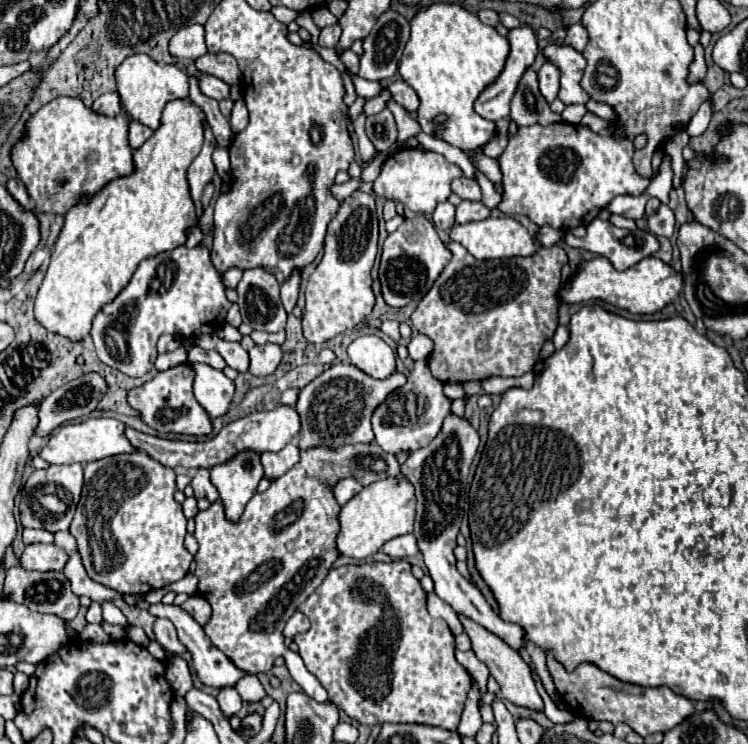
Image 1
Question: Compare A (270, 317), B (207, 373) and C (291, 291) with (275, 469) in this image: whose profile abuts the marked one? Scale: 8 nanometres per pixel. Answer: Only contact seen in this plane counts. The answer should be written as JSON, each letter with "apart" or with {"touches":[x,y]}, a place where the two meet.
{"A":"apart","B":"apart","C":"apart"}

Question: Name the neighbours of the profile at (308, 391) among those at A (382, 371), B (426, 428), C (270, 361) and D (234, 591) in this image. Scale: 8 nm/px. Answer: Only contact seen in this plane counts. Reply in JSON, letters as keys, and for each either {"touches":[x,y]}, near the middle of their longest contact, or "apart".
{"A":{"touches":[369,374]},"B":{"touches":[379,404]},"C":"apart","D":{"touches":[337,446]}}

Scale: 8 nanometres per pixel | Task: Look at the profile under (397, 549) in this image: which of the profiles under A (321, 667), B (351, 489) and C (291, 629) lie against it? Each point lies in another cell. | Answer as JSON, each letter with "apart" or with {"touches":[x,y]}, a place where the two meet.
{"A":{"touches":[395,559]},"B":"apart","C":"apart"}

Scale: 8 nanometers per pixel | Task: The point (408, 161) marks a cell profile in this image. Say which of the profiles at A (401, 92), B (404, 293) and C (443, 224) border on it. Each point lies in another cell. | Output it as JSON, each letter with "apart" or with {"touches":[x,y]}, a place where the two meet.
{"A":"apart","B":{"touches":[422,214]},"C":{"touches":[436,207]}}

